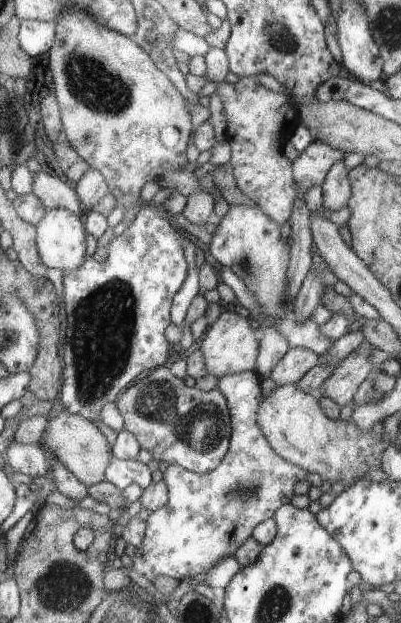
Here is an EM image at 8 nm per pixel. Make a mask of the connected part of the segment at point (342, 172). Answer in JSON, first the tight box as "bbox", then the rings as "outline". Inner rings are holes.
{"bbox":[322,160,353,210],"outline":[[[344,160],[334,163],[325,183],[322,185],[324,203],[322,210],[343,210],[350,202],[353,188],[349,179],[348,167]]]}

